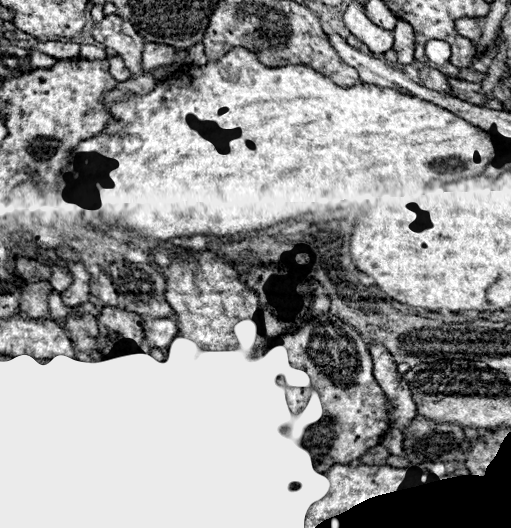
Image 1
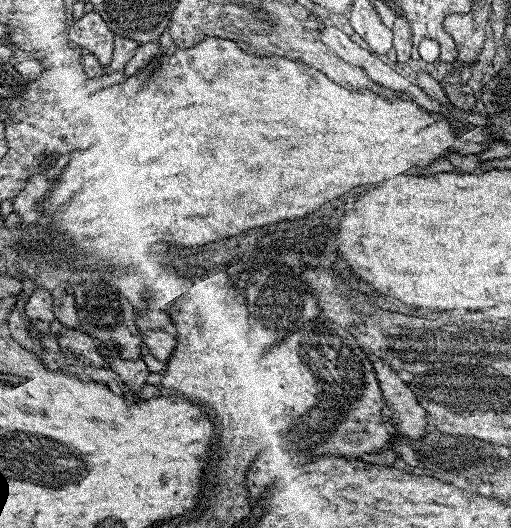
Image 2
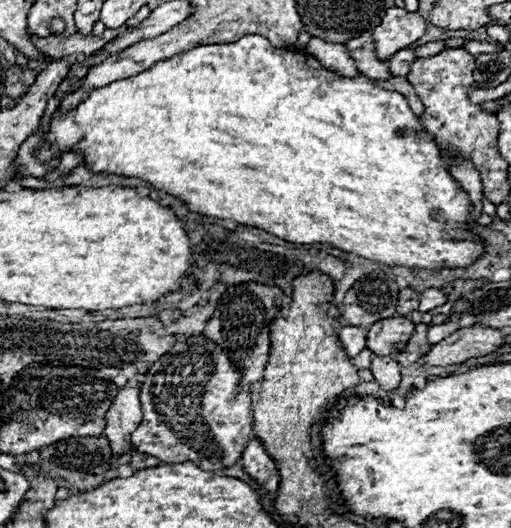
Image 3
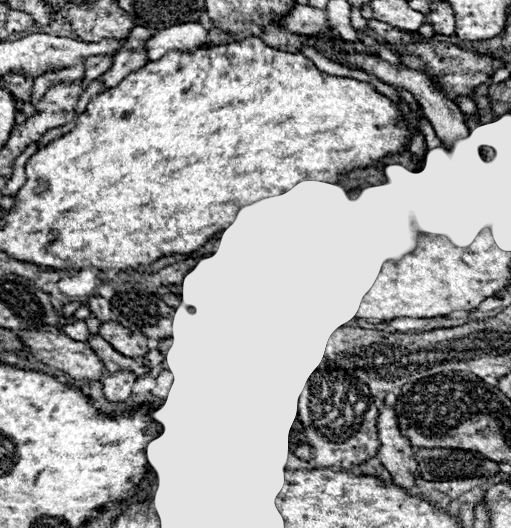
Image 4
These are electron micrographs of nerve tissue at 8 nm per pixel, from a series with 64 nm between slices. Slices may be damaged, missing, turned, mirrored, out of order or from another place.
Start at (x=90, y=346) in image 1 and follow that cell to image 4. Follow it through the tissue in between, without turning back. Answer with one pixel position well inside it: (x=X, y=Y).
(x=116, y=363)

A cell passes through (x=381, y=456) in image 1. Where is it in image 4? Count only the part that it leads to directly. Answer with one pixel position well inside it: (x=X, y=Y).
(x=374, y=467)

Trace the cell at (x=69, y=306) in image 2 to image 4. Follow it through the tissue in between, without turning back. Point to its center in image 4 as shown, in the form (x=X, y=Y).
(x=100, y=307)

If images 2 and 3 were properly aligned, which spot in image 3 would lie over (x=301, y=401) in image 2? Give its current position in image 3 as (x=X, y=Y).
(x=212, y=410)

